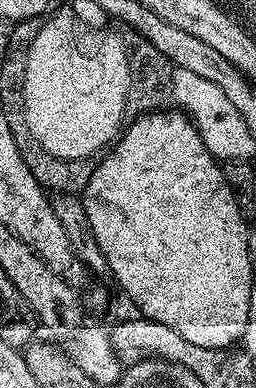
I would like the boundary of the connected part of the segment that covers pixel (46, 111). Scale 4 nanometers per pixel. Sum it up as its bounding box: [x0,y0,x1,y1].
[27,20,127,157]

